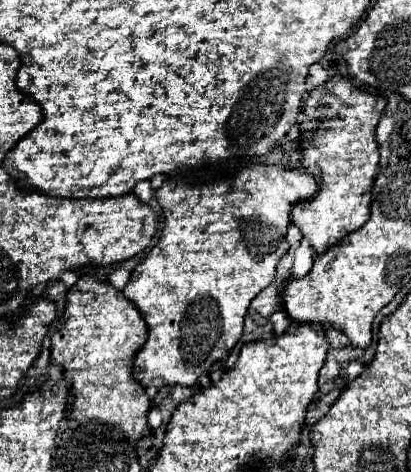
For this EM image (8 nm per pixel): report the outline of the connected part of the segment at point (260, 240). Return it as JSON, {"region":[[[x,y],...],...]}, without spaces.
{"region":[[[251,163],[247,167],[243,167],[233,179],[217,179],[217,181],[211,181],[211,183],[201,183],[201,185],[193,185],[193,183],[187,183],[183,177],[179,175],[173,175],[173,177],[167,177],[165,183],[157,189],[155,197],[159,201],[159,205],[163,207],[163,215],[165,215],[165,227],[161,231],[161,239],[157,241],[157,245],[149,251],[149,255],[145,257],[143,263],[139,263],[129,279],[129,283],[125,285],[123,293],[127,299],[131,299],[137,309],[141,311],[145,323],[147,323],[147,329],[149,329],[149,337],[147,337],[147,343],[143,345],[143,349],[137,353],[135,357],[135,367],[133,367],[133,377],[143,385],[143,387],[149,387],[149,385],[155,385],[155,387],[165,387],[165,385],[195,385],[195,381],[201,377],[201,375],[207,375],[207,371],[219,363],[219,361],[225,361],[229,351],[235,347],[235,343],[241,339],[243,335],[243,319],[247,315],[247,307],[249,303],[253,301],[253,297],[263,291],[273,275],[275,275],[275,267],[279,263],[279,259],[287,253],[289,249],[289,243],[287,243],[287,227],[289,227],[289,221],[291,221],[291,209],[295,203],[303,201],[303,199],[309,199],[313,197],[313,193],[317,191],[317,185],[315,185],[315,179],[307,173],[307,171],[295,171],[295,169],[289,169],[289,167],[283,167],[283,165],[263,165],[263,163]]]}

